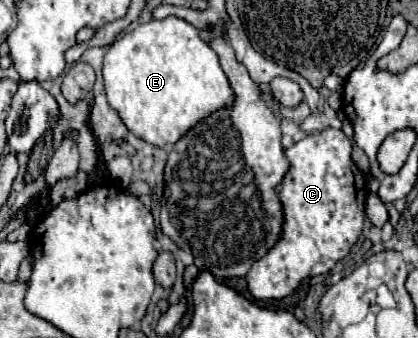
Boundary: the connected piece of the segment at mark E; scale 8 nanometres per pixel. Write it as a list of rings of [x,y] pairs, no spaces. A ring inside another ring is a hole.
[[[168,16],[164,20],[150,20],[116,40],[104,56],[104,86],[110,108],[114,108],[124,126],[138,138],[166,146],[176,144],[198,120],[210,116],[218,108],[232,104],[232,88],[220,68],[216,52],[206,44],[202,34],[182,18]]]

